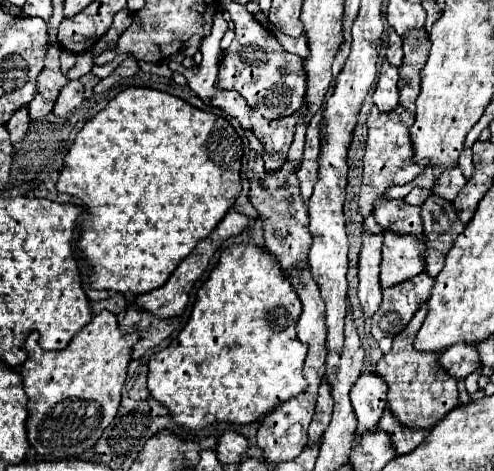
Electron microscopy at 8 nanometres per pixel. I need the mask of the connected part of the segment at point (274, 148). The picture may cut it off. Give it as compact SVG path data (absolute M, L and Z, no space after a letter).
M250 109L252 133L264 143L264 163L266 171L276 171L286 161L286 151L294 137L294 127L298 123L298 113L286 119L266 119L258 113L258 109Z

